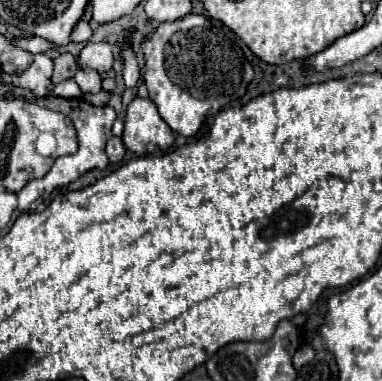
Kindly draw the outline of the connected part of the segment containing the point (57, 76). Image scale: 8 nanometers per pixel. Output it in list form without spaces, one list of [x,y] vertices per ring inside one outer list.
[[[59,54],[59,56],[55,58],[55,70],[53,70],[51,82],[53,82],[53,84],[59,84],[59,82],[63,82],[63,80],[69,80],[69,78],[73,78],[75,70],[77,70],[75,58],[73,58],[71,54]]]

